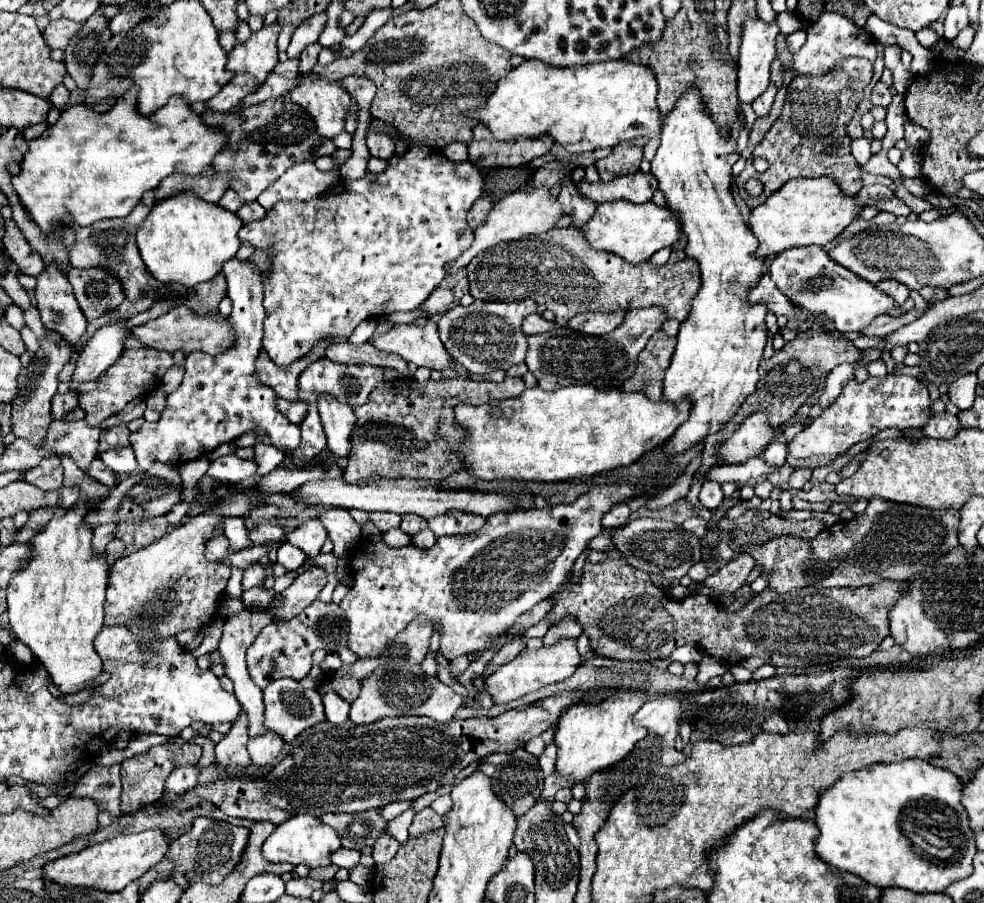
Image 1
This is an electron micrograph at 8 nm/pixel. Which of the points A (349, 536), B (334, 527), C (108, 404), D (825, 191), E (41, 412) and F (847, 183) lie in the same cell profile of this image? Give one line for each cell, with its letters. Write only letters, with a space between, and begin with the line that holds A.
A B
C
D
E
F

